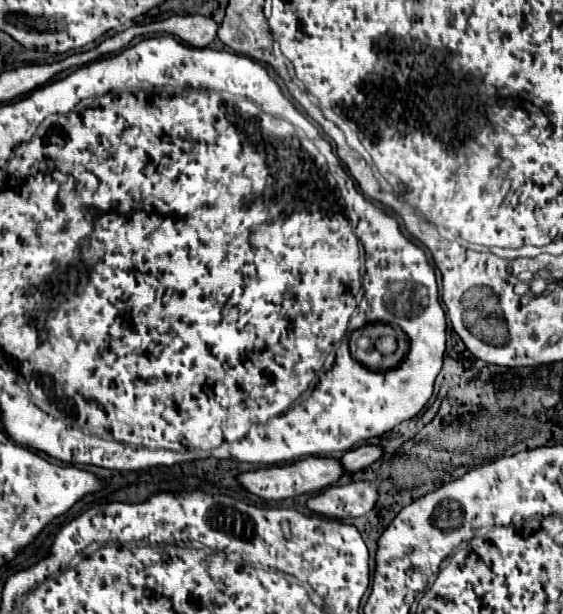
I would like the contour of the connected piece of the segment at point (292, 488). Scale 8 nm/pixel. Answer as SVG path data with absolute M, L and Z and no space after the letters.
M307 457L301 461L295 461L291 465L283 467L267 467L267 469L257 469L257 471L247 471L237 477L241 487L265 501L281 501L287 497L297 497L303 493L315 493L331 483L335 483L343 475L343 467L337 459L331 457Z

